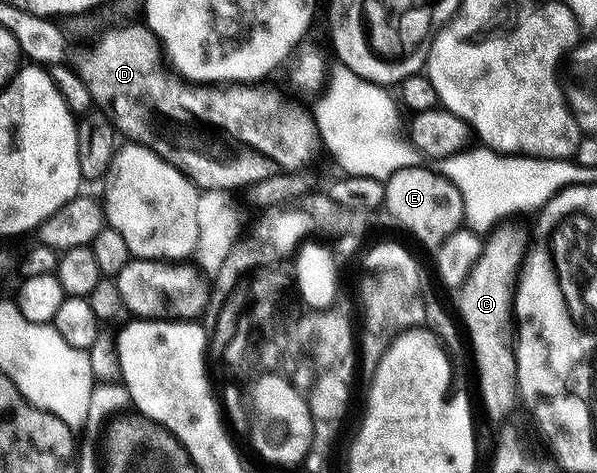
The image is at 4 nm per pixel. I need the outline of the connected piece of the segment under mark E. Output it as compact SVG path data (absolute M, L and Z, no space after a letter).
M426 165L397 169L385 180L383 188L385 189L385 197L383 198L385 211L388 211L417 242L424 243L428 249L439 247L445 241L445 237L449 237L454 231L458 231L464 226L461 193L457 189L457 185L453 185L446 177L439 174L438 170L431 168L430 171Z

